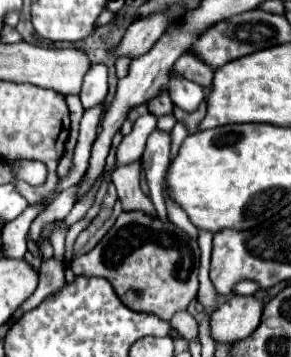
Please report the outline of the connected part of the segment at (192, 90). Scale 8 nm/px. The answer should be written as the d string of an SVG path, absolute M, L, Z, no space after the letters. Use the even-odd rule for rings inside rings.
M173 76L173 78L169 78L169 98L171 98L171 102L175 102L177 108L181 108L185 112L193 112L205 98L205 90L189 80L179 82L179 78Z

